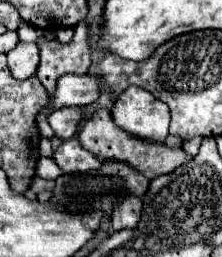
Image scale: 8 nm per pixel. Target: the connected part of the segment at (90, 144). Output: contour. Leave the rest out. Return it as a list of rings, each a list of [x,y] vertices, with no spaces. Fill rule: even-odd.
[[[99,108],[95,110],[89,118],[83,120],[81,124],[81,130],[77,132],[77,138],[79,142],[83,144],[85,150],[93,152],[101,162],[105,160],[117,160],[117,162],[125,162],[129,166],[133,166],[135,170],[139,170],[145,178],[153,180],[161,174],[169,174],[173,172],[177,166],[185,164],[187,160],[191,160],[191,156],[187,156],[183,150],[171,150],[167,148],[165,144],[153,144],[153,142],[145,142],[145,140],[139,140],[131,134],[127,134],[125,130],[121,130],[113,118],[111,118],[111,112],[105,110],[105,108]]]

